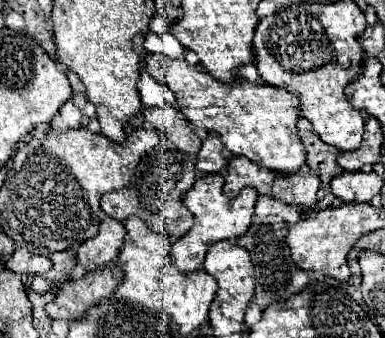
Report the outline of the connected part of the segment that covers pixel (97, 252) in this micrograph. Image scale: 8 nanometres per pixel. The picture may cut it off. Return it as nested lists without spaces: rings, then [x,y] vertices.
[[[102,216],[102,224],[98,226],[98,236],[86,240],[80,246],[78,264],[86,272],[106,266],[120,254],[124,234],[126,234],[126,230],[124,230],[122,222],[118,222],[110,216]]]

